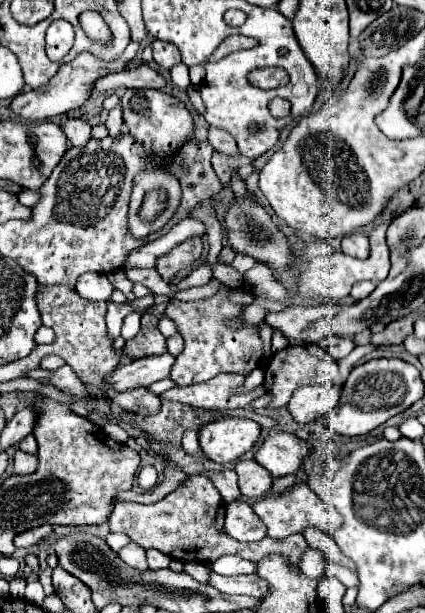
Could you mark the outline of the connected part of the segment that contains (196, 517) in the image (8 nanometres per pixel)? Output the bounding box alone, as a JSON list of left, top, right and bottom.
[110,476,308,570]

